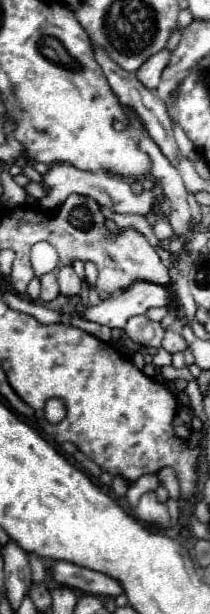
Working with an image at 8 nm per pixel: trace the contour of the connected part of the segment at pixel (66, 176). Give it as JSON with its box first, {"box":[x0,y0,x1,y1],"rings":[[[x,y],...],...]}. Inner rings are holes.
{"box":[39,163,163,215],"rings":[[[53,163],[49,165],[47,173],[43,175],[43,185],[45,185],[45,197],[39,199],[43,209],[55,209],[59,207],[67,195],[79,193],[79,195],[89,195],[93,197],[99,205],[115,211],[115,213],[137,213],[137,215],[147,215],[147,211],[153,207],[153,201],[157,197],[163,197],[163,191],[155,187],[153,191],[143,191],[141,195],[131,193],[131,187],[125,179],[111,175],[111,173],[93,173],[93,171],[81,171],[75,169],[71,163]]]}

